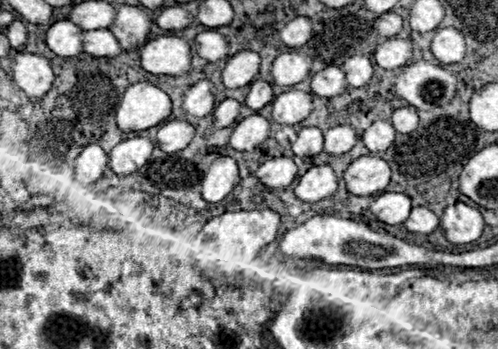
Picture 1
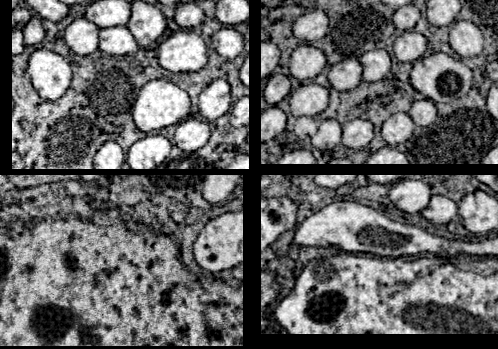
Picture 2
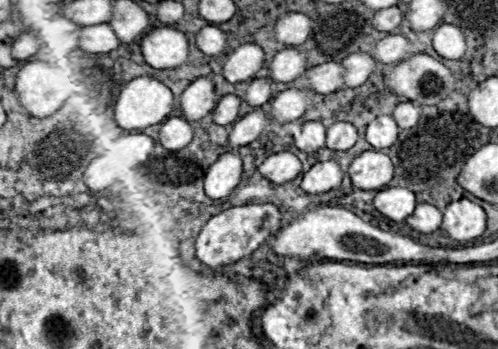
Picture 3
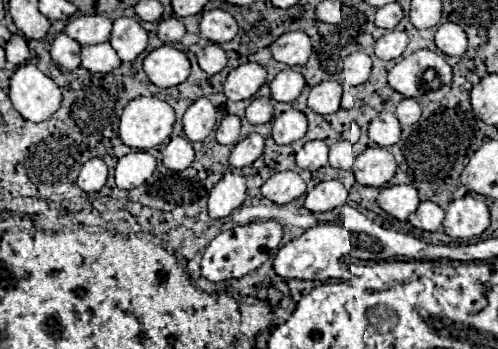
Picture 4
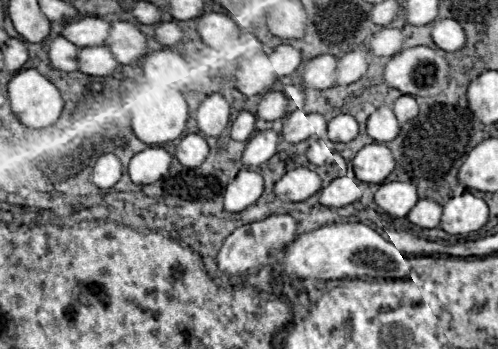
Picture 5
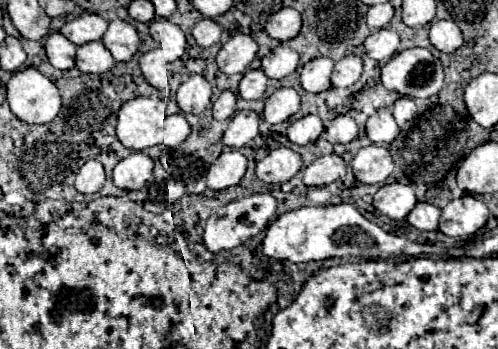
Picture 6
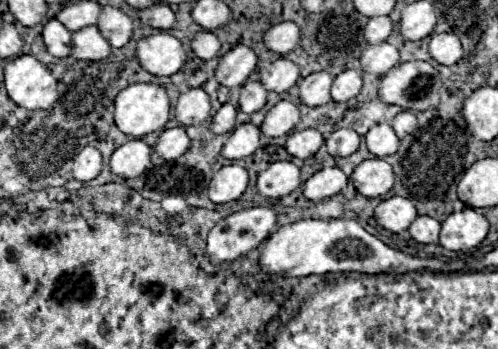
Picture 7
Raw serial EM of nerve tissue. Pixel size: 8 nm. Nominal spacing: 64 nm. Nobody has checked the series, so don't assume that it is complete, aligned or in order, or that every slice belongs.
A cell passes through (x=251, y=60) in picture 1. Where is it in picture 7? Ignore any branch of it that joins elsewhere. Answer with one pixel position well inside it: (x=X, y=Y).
(x=232, y=69)

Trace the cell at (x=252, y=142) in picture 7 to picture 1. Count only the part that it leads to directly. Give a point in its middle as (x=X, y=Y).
(x=255, y=130)

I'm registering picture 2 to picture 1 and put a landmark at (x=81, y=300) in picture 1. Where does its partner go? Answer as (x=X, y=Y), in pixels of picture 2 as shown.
(x=67, y=293)

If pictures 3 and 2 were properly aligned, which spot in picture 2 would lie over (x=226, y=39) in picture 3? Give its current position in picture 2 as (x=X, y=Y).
(x=240, y=41)

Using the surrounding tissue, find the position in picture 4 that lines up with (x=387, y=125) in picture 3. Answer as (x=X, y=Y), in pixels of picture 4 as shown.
(x=390, y=122)

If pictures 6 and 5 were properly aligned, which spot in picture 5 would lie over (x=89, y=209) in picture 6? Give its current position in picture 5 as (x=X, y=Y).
(x=104, y=203)

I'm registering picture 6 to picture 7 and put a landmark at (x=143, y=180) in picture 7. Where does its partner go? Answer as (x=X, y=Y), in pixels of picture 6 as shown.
(x=144, y=193)

